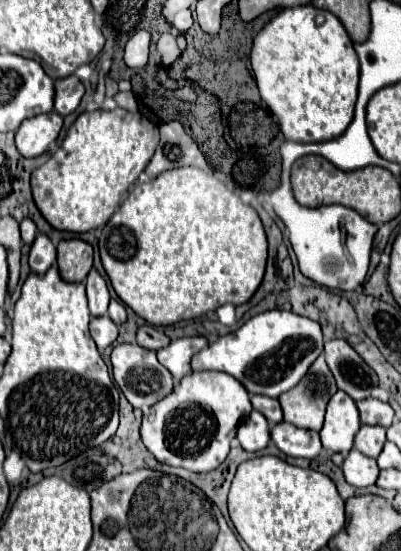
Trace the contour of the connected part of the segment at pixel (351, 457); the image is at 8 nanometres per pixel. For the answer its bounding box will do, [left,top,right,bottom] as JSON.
[343,450,379,488]

